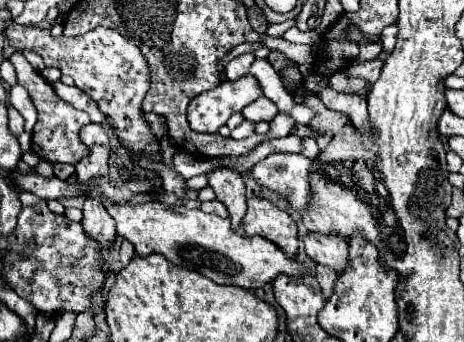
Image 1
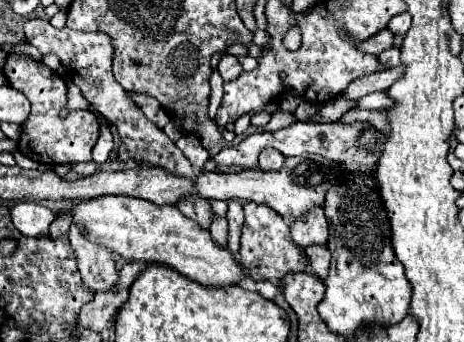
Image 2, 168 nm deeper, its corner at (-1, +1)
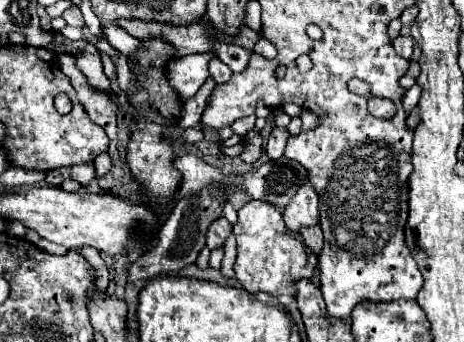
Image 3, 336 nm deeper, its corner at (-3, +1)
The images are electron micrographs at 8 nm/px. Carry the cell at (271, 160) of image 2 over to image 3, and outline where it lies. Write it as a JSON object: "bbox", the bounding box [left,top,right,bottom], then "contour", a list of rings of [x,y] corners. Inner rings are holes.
{"bbox":[265,127,289,161],"contour":[[[273,127],[269,139],[267,139],[267,145],[265,145],[265,153],[271,161],[277,161],[281,155],[283,155],[283,149],[285,149],[285,141],[287,141],[289,133],[285,127]]]}

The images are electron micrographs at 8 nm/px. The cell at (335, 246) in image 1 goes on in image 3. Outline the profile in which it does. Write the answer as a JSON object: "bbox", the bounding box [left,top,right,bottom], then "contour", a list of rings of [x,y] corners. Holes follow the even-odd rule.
{"bbox":[283,183,319,233],"contour":[[[311,183],[299,187],[297,195],[283,211],[283,221],[293,233],[299,233],[301,229],[319,223],[319,197]]]}

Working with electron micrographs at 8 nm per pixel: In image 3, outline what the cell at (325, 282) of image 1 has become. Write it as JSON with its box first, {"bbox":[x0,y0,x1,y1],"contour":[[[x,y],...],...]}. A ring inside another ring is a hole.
{"bbox":[301,225,323,255],"contour":[[[315,225],[315,227],[311,227],[311,229],[303,229],[301,237],[303,237],[305,245],[307,245],[315,255],[321,253],[321,249],[323,249],[323,233],[321,233],[321,227],[319,227],[319,225]]]}

